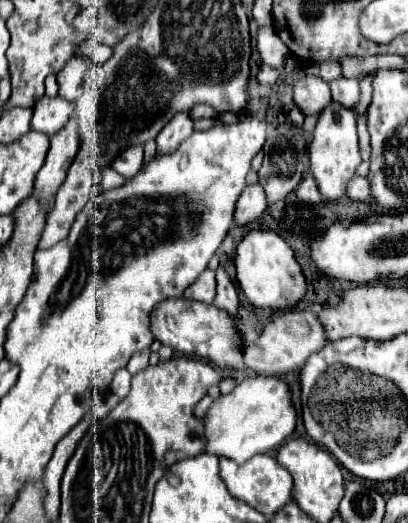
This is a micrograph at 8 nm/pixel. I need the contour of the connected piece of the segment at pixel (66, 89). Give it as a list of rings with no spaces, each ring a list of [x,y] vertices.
[[[74,56],[74,58],[64,66],[64,70],[58,72],[58,86],[60,86],[58,96],[66,98],[66,100],[72,100],[72,102],[76,100],[76,84],[80,82],[80,74],[88,68],[88,64],[90,64],[88,60]]]

